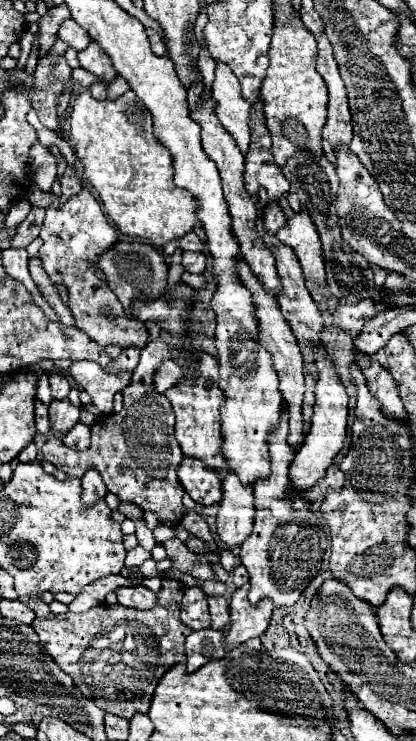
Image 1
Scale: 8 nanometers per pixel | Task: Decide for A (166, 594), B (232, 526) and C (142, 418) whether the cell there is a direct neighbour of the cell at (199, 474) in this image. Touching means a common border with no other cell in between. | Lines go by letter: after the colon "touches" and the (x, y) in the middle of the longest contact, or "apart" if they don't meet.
A: apart
B: touches (222, 493)
C: touches (177, 477)

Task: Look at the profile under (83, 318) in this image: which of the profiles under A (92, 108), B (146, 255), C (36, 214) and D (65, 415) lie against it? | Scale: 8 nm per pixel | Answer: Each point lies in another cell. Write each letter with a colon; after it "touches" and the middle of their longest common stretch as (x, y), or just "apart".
A: touches (100, 204)
B: touches (105, 278)
C: touches (42, 222)
D: apart

